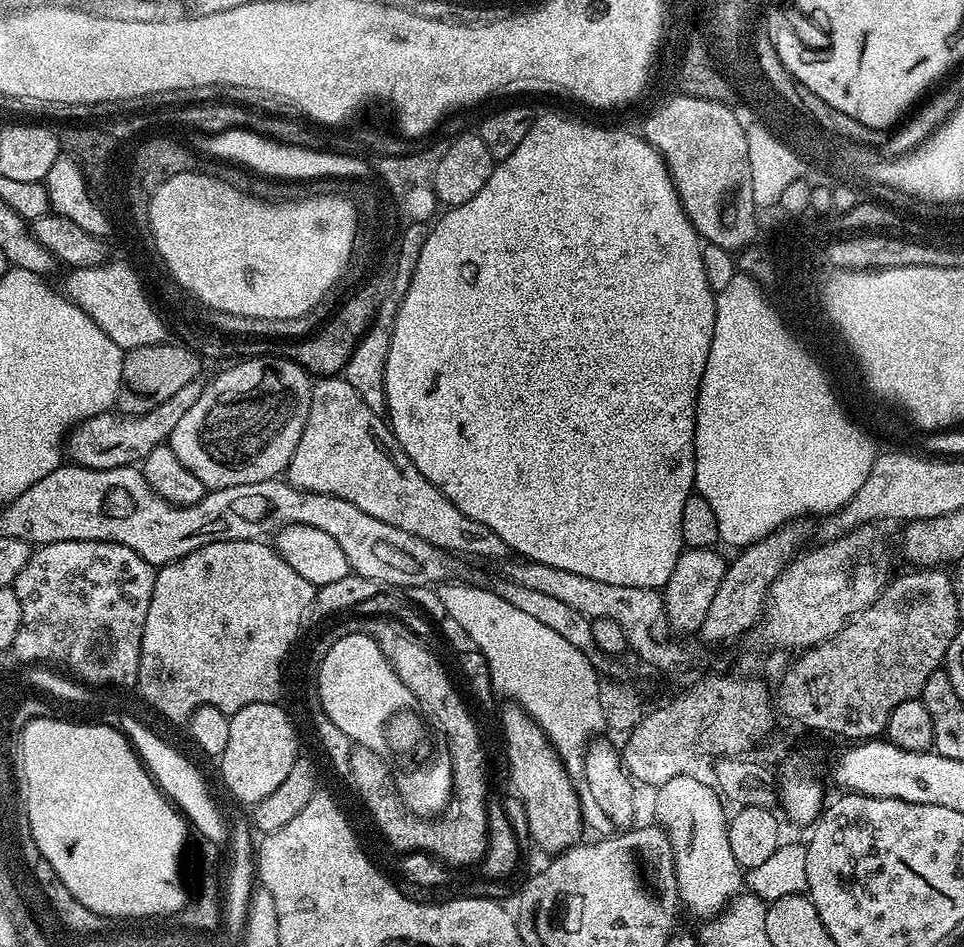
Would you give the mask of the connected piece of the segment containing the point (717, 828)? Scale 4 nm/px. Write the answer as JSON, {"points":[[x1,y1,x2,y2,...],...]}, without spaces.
{"points":[[685,772,659,785,654,798,655,821,670,838,675,854,680,901,704,918,719,915,744,886,744,869,730,851,725,803,718,790,708,784]]}

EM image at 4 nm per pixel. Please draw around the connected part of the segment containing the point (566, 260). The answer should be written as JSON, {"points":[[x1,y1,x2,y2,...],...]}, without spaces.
{"points":[[537,115,530,130,526,130,526,138,518,142,514,154,510,154,493,167,486,186,482,186,482,190,478,190,478,194,474,194,470,202,447,209,443,213,445,216,440,216,429,227,428,237,422,246,422,254,418,254,416,269,412,271,410,286,406,294,398,300,396,321,390,338,390,354,386,354,384,402,387,423,402,450,406,450,410,462,414,462,420,473,443,496,450,498,450,502,454,502,454,506,458,506,462,514,470,514,474,522,490,526,490,530,494,530,494,534,498,534,498,538,502,538,502,542,506,542,506,546,513,553,517,552,520,555,517,557,542,562,546,566,558,566,558,570,570,570,570,574,582,574,582,578,611,582,613,586,642,586,660,590,667,584,670,574,674,574,674,566,678,566,680,553,685,551,682,538,682,509,686,507,686,498,693,495,696,483,696,399,702,374,706,370,706,358,710,358,710,342,714,338,716,293,712,291,710,282,706,282,706,270,702,266,702,237,696,231,696,227,688,221,688,214,678,198,676,187,672,185,672,175,668,173,668,167,664,165,659,150,635,131,617,131,612,128,595,128,592,124,579,124,578,121,567,120,564,116]]}

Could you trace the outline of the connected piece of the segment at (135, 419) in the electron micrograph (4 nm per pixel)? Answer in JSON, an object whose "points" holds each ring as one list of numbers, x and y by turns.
{"points":[[199,379,191,380,182,390,178,390,162,406,154,406,141,416,125,416,116,410,102,414,94,414,77,424,66,437,66,456,73,464,81,464,83,468,127,468,139,465,158,446,168,443,170,434,174,434,174,426,178,426,178,418,198,402,204,384]]}

